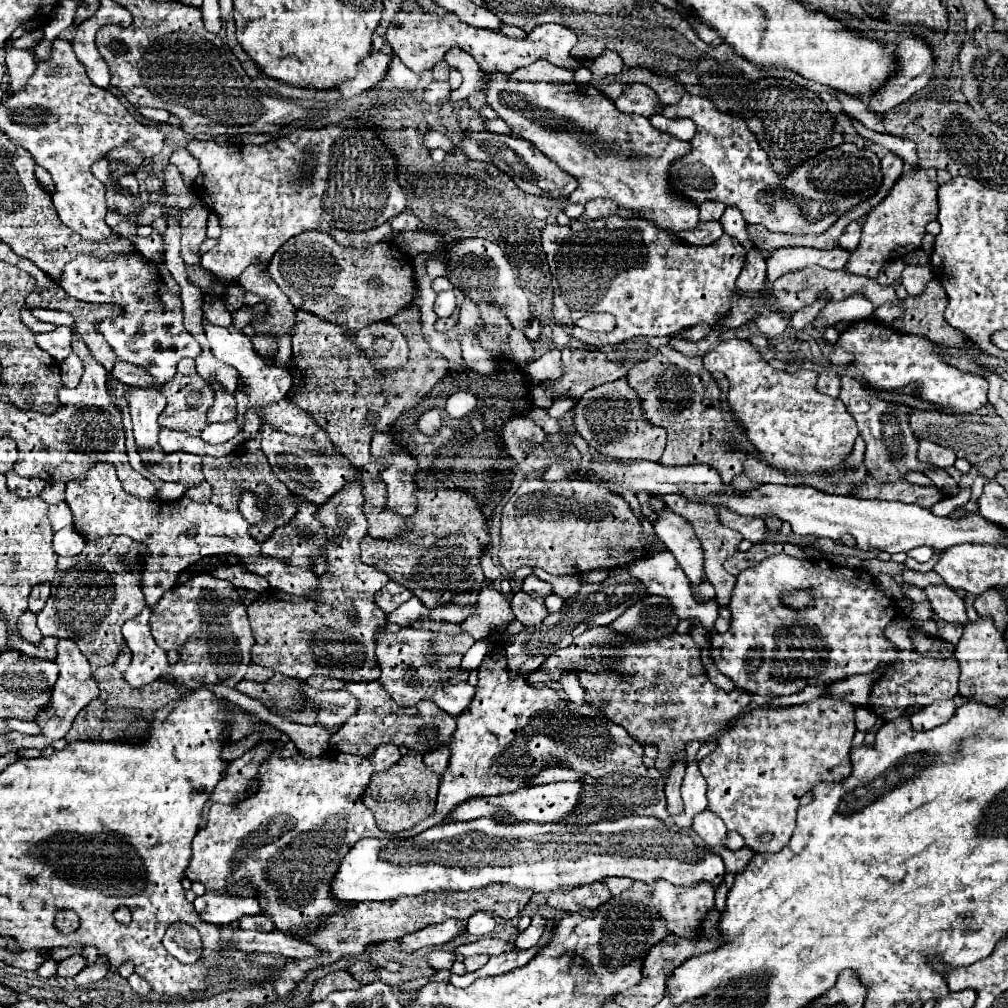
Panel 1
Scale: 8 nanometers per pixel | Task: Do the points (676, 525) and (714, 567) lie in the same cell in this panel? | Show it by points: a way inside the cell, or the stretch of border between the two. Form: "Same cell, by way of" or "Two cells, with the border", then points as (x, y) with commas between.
Two cells, with the border (667, 507), (672, 512), (686, 518), (694, 527), (698, 540), (704, 549), (706, 578)

